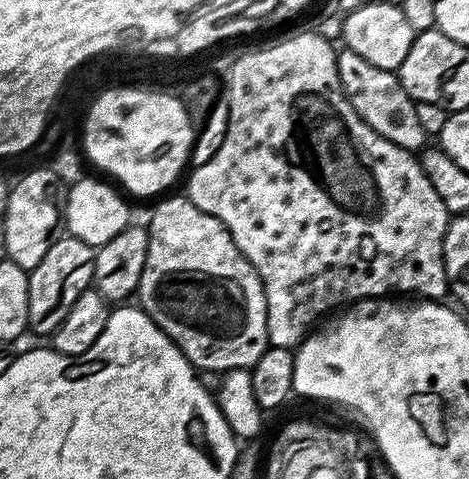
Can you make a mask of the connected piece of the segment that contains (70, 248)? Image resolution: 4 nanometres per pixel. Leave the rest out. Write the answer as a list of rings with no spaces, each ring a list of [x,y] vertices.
[[[70,236],[56,237],[51,243],[49,252],[41,256],[41,264],[33,268],[27,275],[29,280],[29,320],[30,333],[50,336],[65,320],[69,308],[73,308],[73,300],[81,296],[91,285],[96,247],[85,244]]]

